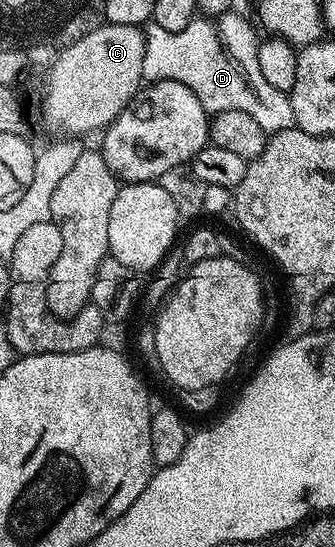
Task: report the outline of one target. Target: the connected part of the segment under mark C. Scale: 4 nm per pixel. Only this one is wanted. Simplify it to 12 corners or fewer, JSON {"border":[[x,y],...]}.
{"border":[[104,22],[43,79],[51,137],[111,126],[144,86],[144,28]]}

